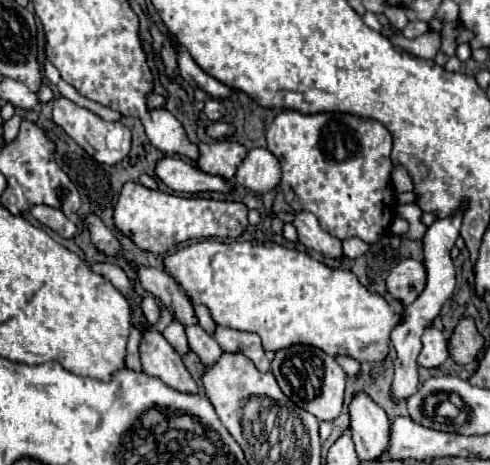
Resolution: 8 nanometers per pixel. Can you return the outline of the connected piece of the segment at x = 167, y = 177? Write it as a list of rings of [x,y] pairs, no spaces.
[[[164,156],[156,162],[156,176],[174,192],[196,194],[196,192],[230,192],[228,184],[220,176],[212,176],[182,160],[180,156]]]

